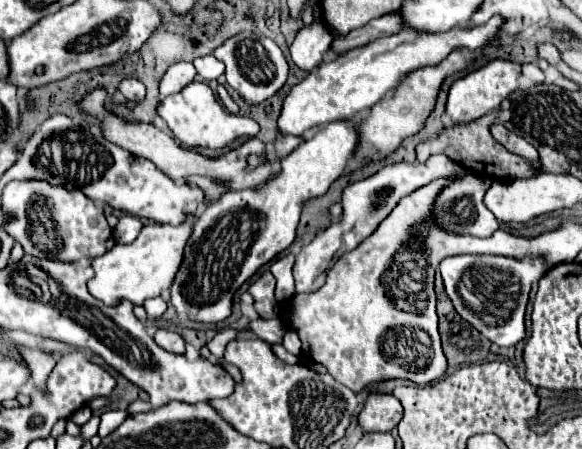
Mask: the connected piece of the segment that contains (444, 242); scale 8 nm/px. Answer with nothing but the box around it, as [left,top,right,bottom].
[280,174,492,392]

